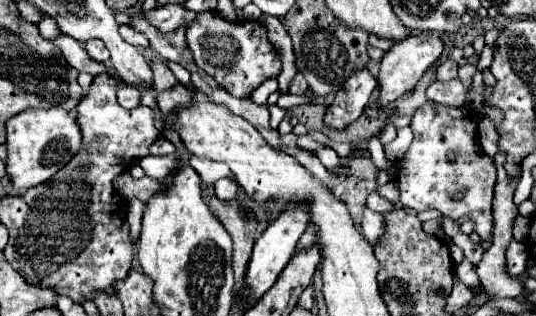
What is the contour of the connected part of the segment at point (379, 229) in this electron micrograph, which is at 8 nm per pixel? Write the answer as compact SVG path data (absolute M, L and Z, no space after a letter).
M364 210L364 218L362 218L362 234L364 238L370 242L370 246L374 246L382 236L384 236L386 228L384 228L384 218L378 212L372 210Z

